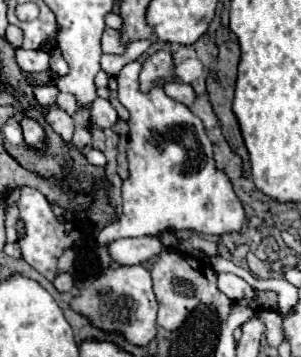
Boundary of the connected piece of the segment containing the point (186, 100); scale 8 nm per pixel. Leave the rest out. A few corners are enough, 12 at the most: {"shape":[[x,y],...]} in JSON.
{"shape":[[167,82],[167,96],[189,106],[195,104],[195,92],[185,82]]}

